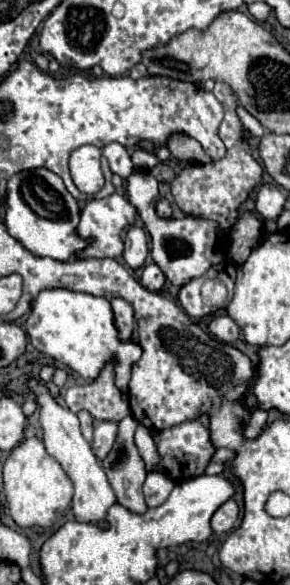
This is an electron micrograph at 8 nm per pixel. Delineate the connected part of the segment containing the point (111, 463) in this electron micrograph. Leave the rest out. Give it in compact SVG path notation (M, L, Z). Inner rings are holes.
M132 415L124 417L118 423L116 443L108 457L102 461L102 467L106 467L104 471L108 475L112 489L116 491L118 503L122 507L128 507L128 511L136 511L138 515L142 515L144 511L148 511L142 495L146 467L134 445L136 427L138 421Z

